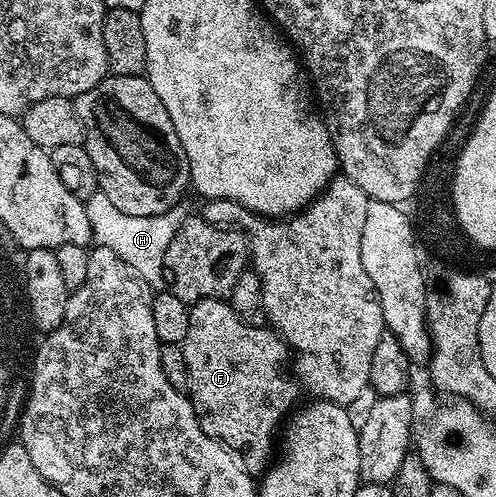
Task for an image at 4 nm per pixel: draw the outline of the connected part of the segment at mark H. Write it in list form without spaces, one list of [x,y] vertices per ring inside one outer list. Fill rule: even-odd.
[[[101,191],[95,192],[93,198],[86,200],[87,213],[89,214],[89,226],[94,243],[100,248],[113,250],[113,254],[121,254],[129,266],[140,278],[146,282],[152,290],[164,287],[163,263],[165,262],[165,250],[169,250],[169,242],[173,242],[173,234],[185,222],[189,215],[186,203],[174,204],[165,214],[153,214],[152,216],[134,216],[133,214],[121,214],[109,198]]]

